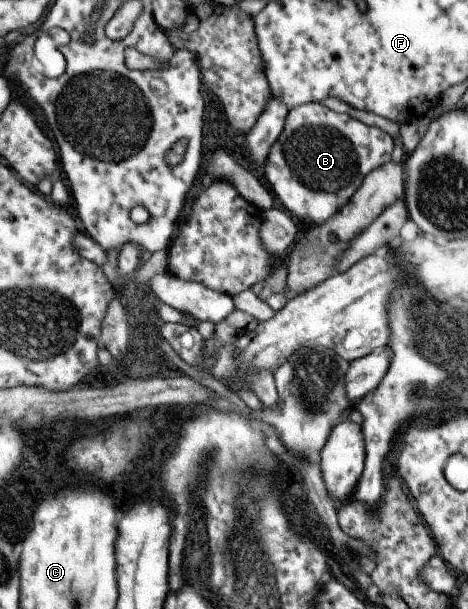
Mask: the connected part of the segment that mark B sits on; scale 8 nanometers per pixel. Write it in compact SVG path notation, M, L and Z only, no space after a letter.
M306 103L289 111L284 132L274 145L266 167L261 171L262 179L268 180L272 193L278 196L291 214L303 221L312 219L315 225L320 225L344 203L349 203L350 195L357 192L368 173L390 160L393 147L393 139L378 127L368 127L349 115L332 112L320 103Z

